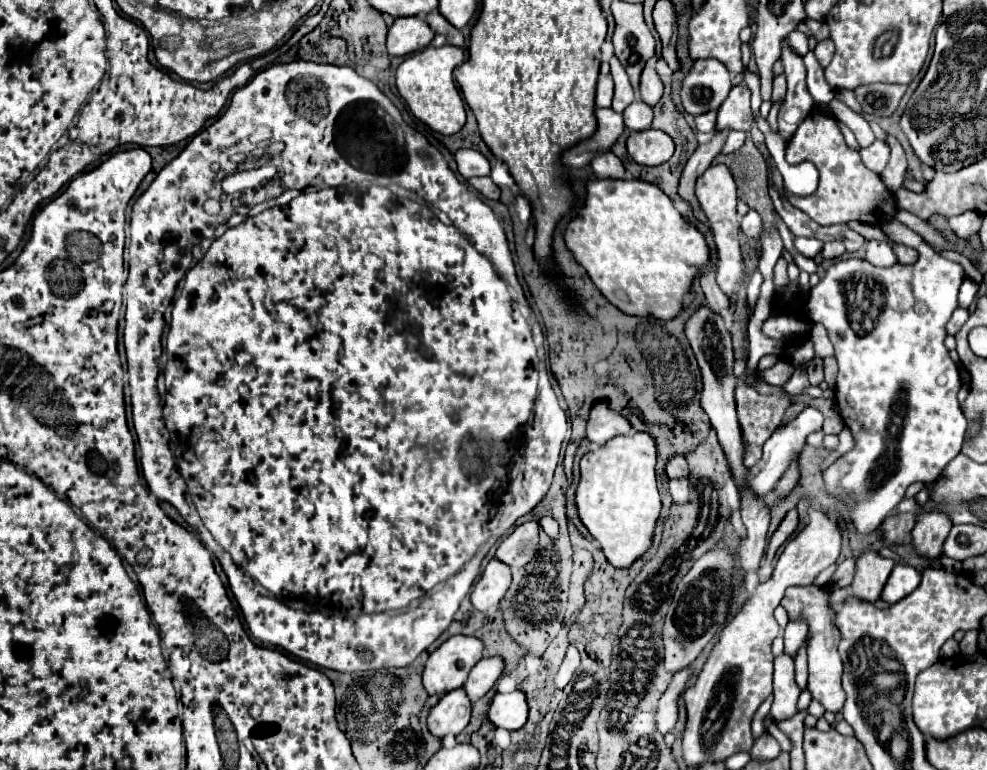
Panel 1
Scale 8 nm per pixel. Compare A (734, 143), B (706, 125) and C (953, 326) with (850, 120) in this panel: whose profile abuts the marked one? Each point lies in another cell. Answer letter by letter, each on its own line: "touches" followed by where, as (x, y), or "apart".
A: apart
B: apart
C: apart

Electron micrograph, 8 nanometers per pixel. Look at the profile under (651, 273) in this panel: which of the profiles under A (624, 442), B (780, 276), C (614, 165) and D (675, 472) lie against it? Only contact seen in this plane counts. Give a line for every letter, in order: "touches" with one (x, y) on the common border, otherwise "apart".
A: apart
B: apart
C: touches (610, 178)
D: apart

